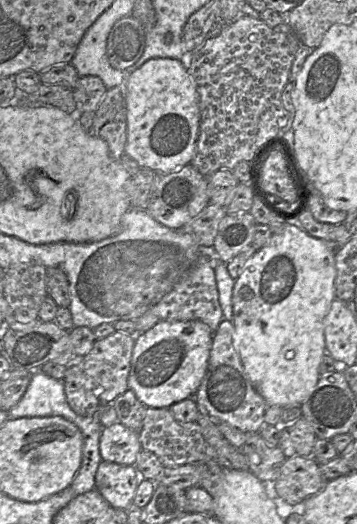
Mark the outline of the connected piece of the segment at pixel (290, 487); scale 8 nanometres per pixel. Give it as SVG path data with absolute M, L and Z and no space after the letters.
M293 456L286 458L280 467L275 489L281 499L296 505L316 495L325 482L319 464L312 456Z

